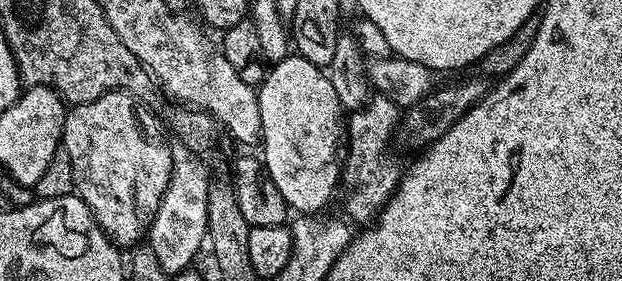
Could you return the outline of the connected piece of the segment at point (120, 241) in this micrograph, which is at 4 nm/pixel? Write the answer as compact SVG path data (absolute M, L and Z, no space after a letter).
M113 91L85 105L73 105L64 114L62 148L70 155L74 167L74 192L90 207L104 234L118 247L135 246L145 236L172 174L172 149L164 146L158 134L152 133L147 115L140 113L139 108L136 98L129 93Z

